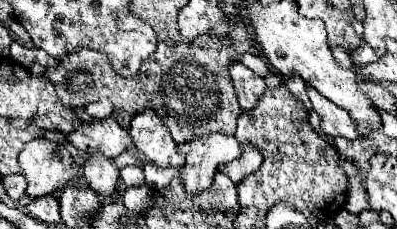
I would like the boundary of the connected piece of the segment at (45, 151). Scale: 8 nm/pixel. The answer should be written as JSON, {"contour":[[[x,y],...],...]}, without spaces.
{"contour":[[[54,133],[54,137],[40,137],[40,139],[28,141],[24,145],[24,151],[20,153],[18,161],[22,167],[22,175],[28,181],[26,195],[32,199],[50,195],[54,189],[60,189],[62,185],[66,185],[66,181],[70,181],[74,175],[82,175],[82,165],[74,161],[72,153],[66,149],[64,135],[60,135],[60,133]]]}

